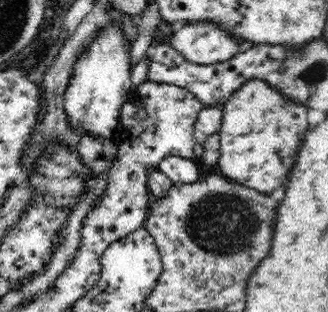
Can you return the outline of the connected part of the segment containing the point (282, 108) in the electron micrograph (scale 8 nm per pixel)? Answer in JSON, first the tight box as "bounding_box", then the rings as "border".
{"bounding_box":[216,81,308,194],"border":[[[248,81],[222,108],[220,150],[216,163],[222,177],[269,194],[283,186],[285,176],[294,165],[294,148],[308,132],[307,108],[284,99],[266,83]]]}

